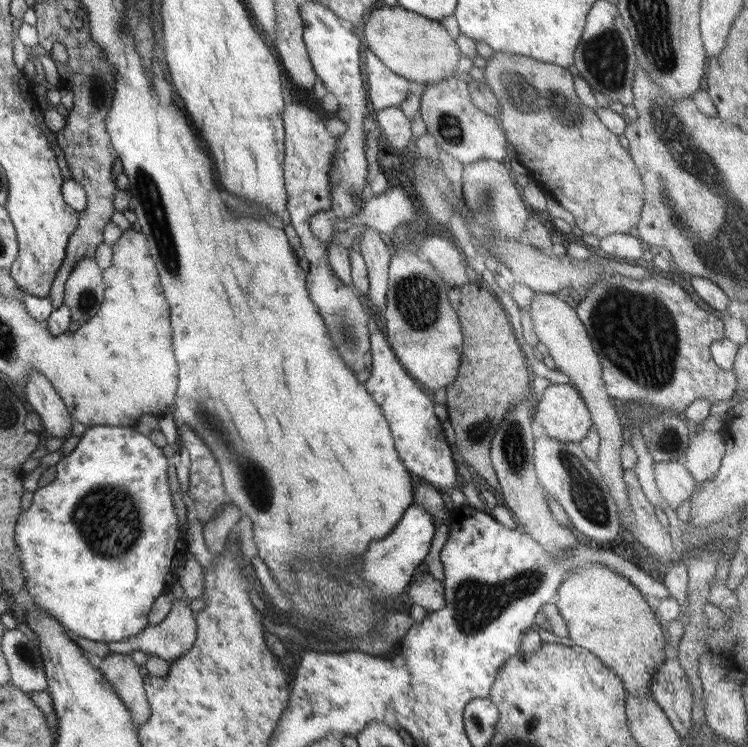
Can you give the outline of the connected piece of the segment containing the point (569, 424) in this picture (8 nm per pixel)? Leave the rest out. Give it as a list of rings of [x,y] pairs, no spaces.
[[[555,383],[548,386],[542,397],[533,404],[533,417],[542,425],[546,436],[560,442],[579,444],[587,437],[593,425],[590,412],[583,398],[570,383]]]

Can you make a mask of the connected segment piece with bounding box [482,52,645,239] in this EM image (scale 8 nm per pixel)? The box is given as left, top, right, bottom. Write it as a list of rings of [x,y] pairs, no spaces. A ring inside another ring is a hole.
[[[494,52],[482,70],[486,83],[499,100],[497,117],[510,143],[509,154],[528,170],[529,178],[571,212],[576,226],[584,233],[599,239],[616,233],[629,234],[639,223],[645,203],[641,174],[630,153],[620,144],[618,135],[610,132],[595,111],[580,101],[570,71],[558,65],[500,52]]]

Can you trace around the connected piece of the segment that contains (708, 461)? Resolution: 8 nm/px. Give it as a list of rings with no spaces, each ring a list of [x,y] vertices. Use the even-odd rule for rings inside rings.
[[[704,429],[689,442],[683,462],[697,482],[702,483],[716,478],[724,455],[723,436],[718,432]]]

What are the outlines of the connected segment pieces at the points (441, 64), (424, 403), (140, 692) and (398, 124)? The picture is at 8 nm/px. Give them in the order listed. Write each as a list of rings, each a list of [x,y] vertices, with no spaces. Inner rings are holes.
[[[385,5],[374,9],[364,27],[368,49],[398,76],[420,84],[439,83],[453,78],[460,61],[461,50],[440,21],[410,12],[400,6]]]
[[[373,328],[370,338],[373,365],[370,378],[364,385],[386,417],[402,464],[409,472],[428,480],[429,484],[442,494],[447,493],[454,506],[466,505],[466,495],[456,481],[458,476],[456,462],[452,459],[452,450],[446,440],[441,420],[434,412],[435,402],[431,393],[424,390],[400,364],[396,353],[380,329]]]
[[[110,653],[96,661],[96,667],[113,684],[115,693],[125,702],[136,726],[148,720],[151,710],[140,667],[130,654]]]
[[[400,106],[388,107],[384,110],[377,110],[377,124],[380,132],[386,136],[392,146],[398,151],[406,148],[406,144],[413,142],[410,122]]]

